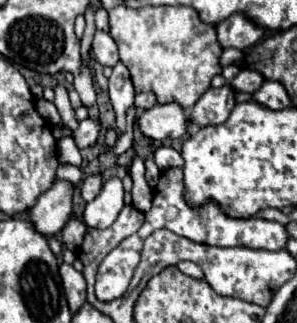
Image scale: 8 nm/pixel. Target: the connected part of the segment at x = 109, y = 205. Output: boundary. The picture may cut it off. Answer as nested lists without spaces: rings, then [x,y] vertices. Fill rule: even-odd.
[[[119,178],[107,180],[103,184],[101,194],[85,206],[83,222],[93,228],[109,228],[117,220],[121,208],[125,206],[123,196],[125,196],[123,182]]]

